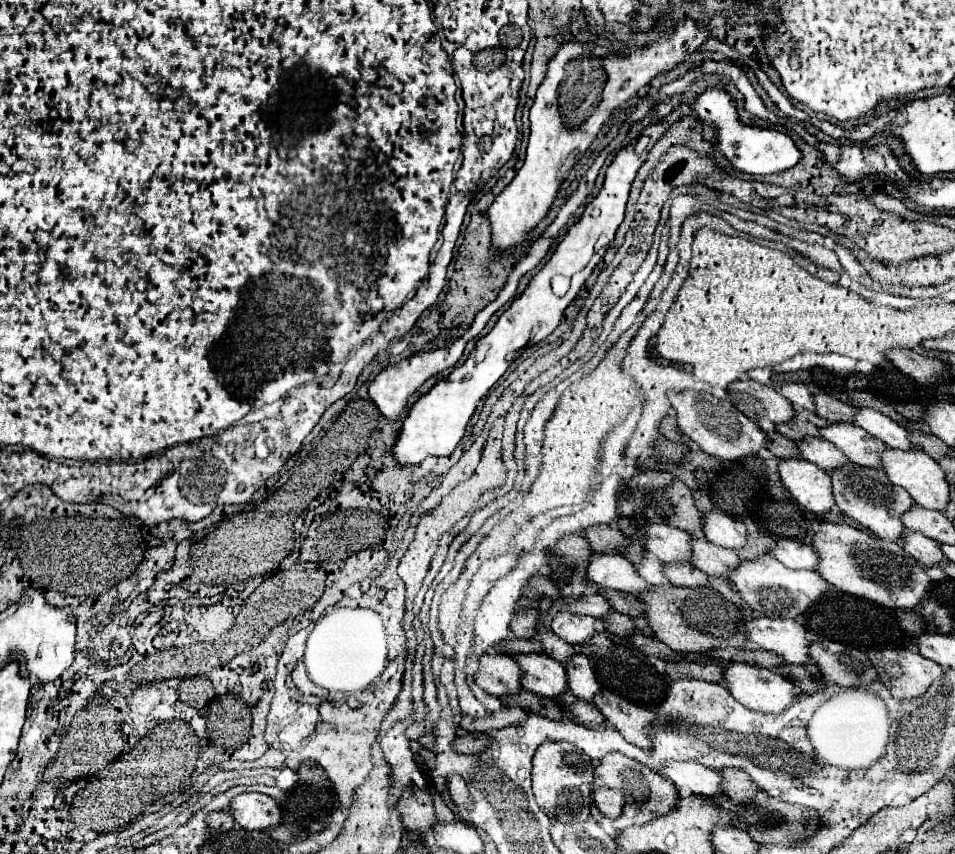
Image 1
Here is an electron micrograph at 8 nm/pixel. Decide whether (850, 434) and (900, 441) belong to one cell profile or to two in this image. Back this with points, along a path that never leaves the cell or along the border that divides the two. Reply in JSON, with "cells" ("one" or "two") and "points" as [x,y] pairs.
{"cells":"two","points":[[852,422],[854,422],[854,425],[858,425],[859,428],[867,431],[871,436],[883,441],[887,446]]}

